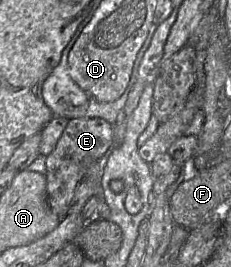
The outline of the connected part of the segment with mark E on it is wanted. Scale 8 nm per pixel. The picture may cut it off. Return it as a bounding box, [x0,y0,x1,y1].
[46,118,113,218]

